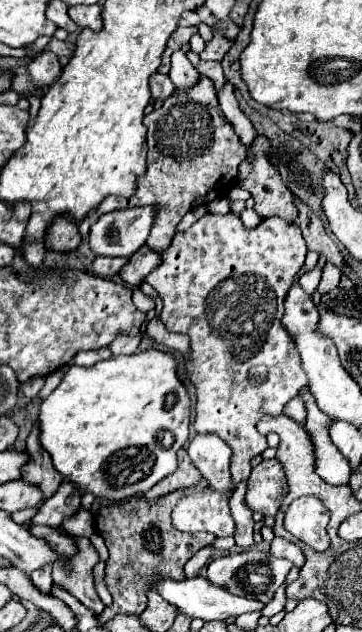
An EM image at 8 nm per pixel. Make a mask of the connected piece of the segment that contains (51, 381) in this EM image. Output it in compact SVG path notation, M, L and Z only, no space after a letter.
M65 364L63 368L59 368L57 372L53 372L53 374L49 374L49 376L47 376L45 386L43 386L43 388L41 388L41 392L39 392L39 398L41 398L41 400L45 400L45 398L49 396L49 392L51 392L53 388L57 388L57 386L59 386L59 382L63 380L63 376L65 376L65 372L67 372L67 370L69 370L69 364Z

